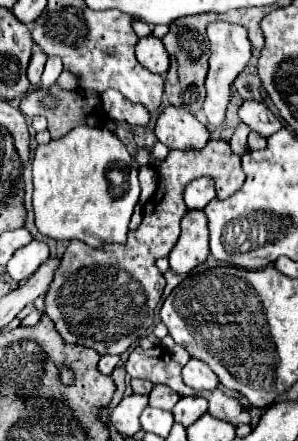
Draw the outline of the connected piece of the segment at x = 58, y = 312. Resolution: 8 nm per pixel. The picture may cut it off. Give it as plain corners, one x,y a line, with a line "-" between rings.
221,139
207,141
203,149
169,151
167,159
155,165
155,171
159,177
157,191
143,207
141,225
129,231
127,245
91,249
81,241
69,243
49,285
49,293
45,295
45,311
65,343
91,347
99,355
121,355
145,337
153,325
155,305
165,289
165,279
155,261
167,257
179,239
179,221
187,213
183,203
185,185
199,177
211,177
217,197
227,199
239,191
245,181
241,157

